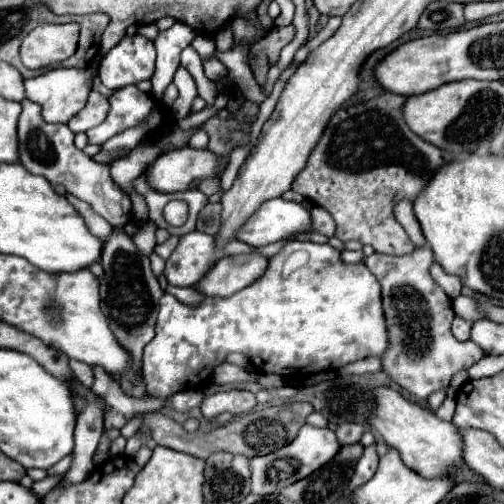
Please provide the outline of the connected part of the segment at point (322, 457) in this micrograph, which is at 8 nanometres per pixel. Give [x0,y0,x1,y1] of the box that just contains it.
[250,424,340,494]

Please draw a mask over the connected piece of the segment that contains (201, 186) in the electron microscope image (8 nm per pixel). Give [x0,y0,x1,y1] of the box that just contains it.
[196,178,220,196]

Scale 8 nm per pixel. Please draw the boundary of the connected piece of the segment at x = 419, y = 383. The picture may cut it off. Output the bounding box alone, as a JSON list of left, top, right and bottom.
[364,246,484,400]

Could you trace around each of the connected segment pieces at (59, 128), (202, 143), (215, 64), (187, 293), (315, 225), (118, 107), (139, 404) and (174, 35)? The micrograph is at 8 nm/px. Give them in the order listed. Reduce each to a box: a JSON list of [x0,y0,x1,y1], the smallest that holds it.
[[18,100,132,226],[188,127,209,149],[204,58,228,82],[166,284,202,304],[310,206,336,238],[86,86,156,144],[92,368,164,428],[150,22,194,102]]

